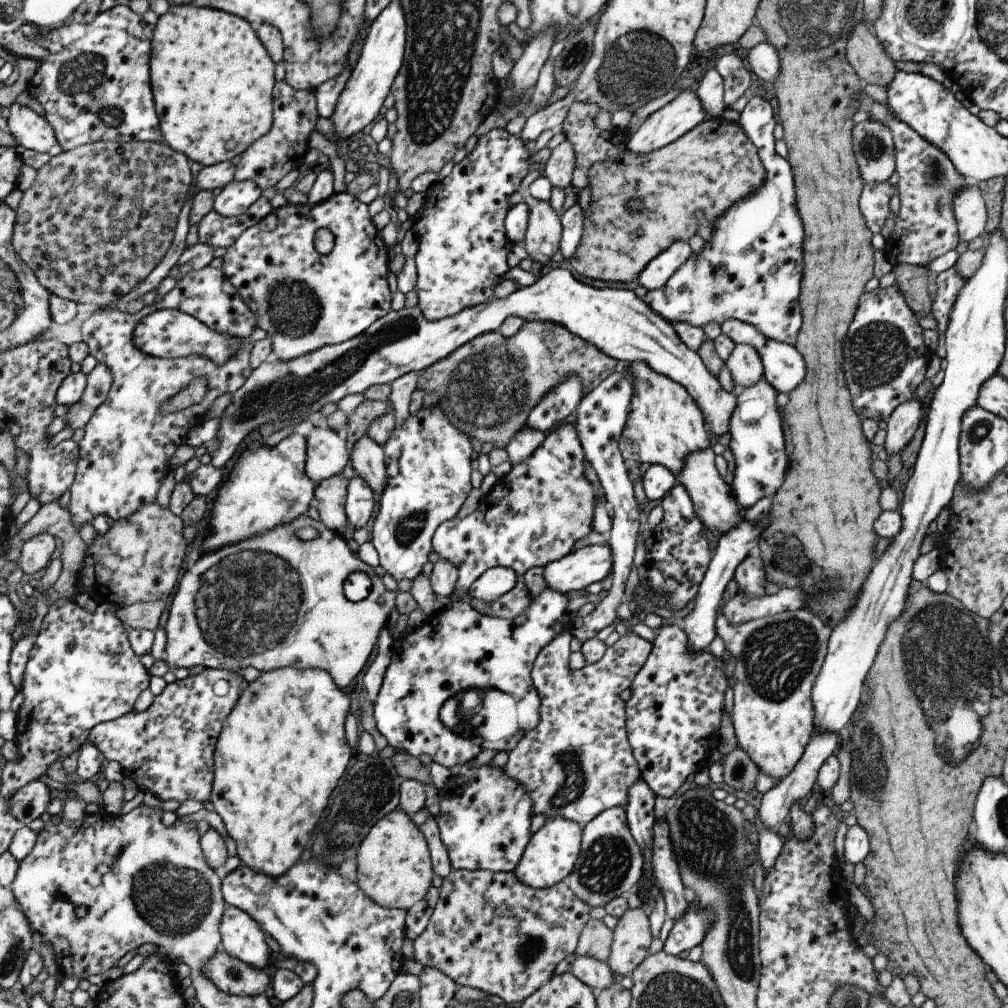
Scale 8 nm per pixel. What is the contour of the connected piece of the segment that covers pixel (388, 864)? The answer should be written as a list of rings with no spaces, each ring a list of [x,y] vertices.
[[[399,809],[377,820],[365,834],[356,851],[356,868],[357,886],[371,902],[383,908],[405,911],[425,898],[433,876],[429,848],[423,834]]]

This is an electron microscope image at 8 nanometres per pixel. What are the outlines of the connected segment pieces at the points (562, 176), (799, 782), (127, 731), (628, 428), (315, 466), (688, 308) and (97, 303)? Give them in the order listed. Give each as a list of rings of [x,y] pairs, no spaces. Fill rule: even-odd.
[[[565,139],[551,150],[547,162],[541,168],[541,173],[553,187],[563,191],[563,188],[571,185],[574,165],[573,148]]]
[[[815,730],[815,732],[812,732],[805,746],[803,755],[791,772],[779,781],[777,786],[773,786],[773,790],[767,790],[767,792],[763,793],[761,805],[756,814],[761,826],[776,832],[778,825],[787,821],[791,804],[801,800],[801,798],[811,791],[813,784],[816,782],[817,770],[821,767],[821,764],[833,754],[837,746],[837,735],[838,734],[833,734],[833,732],[827,732],[827,730]]]
[[[203,668],[199,674],[188,674],[183,680],[166,684],[159,696],[143,712],[131,712],[115,720],[97,724],[92,729],[88,740],[107,761],[121,765],[123,777],[133,780],[138,791],[150,793],[160,801],[174,800],[181,803],[187,799],[203,802],[210,800],[213,780],[213,752],[223,720],[233,710],[237,698],[241,696],[246,681],[235,671],[226,669]],[[217,680],[227,682],[229,688],[225,695],[215,696],[212,686]]]
[[[641,360],[629,363],[629,374],[633,378],[633,394],[627,422],[618,441],[619,453],[623,459],[633,460],[641,467],[663,466],[677,478],[685,456],[709,448],[709,430],[705,428],[703,414],[679,384],[651,372]]]
[[[313,427],[305,441],[304,472],[313,484],[342,474],[350,456],[342,435],[329,428]]]
[[[752,97],[741,110],[736,124],[743,130],[749,141],[755,146],[761,165],[765,170],[763,186],[751,196],[741,198],[717,218],[712,226],[709,242],[704,242],[703,250],[699,254],[691,254],[681,268],[669,276],[663,288],[647,291],[641,300],[657,316],[663,318],[670,325],[675,322],[687,322],[691,326],[703,328],[708,323],[723,324],[725,320],[736,319],[753,326],[766,338],[795,344],[797,328],[801,326],[801,314],[798,306],[798,291],[801,281],[801,242],[803,242],[803,228],[795,210],[795,194],[791,182],[791,168],[787,160],[777,156],[774,150],[772,131],[775,120],[773,110],[764,98]]]
[[[163,141],[91,142],[81,148],[58,152],[38,171],[34,183],[20,200],[13,247],[52,294],[79,304],[93,304],[94,308],[108,307],[145,280],[169,249],[187,190],[192,185],[187,160]]]

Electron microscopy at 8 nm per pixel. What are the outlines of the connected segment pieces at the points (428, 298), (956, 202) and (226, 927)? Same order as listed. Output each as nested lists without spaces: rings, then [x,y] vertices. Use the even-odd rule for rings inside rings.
[[[500,124],[479,137],[475,148],[461,162],[455,164],[443,180],[437,180],[423,193],[423,208],[412,219],[410,230],[417,242],[414,287],[416,308],[427,322],[435,322],[453,316],[463,308],[473,308],[477,304],[493,300],[497,284],[504,280],[504,275],[509,270],[506,258],[511,244],[504,230],[506,212],[511,208],[507,200],[517,191],[527,174],[529,161],[529,152],[523,140],[509,134]]]
[[[975,183],[957,190],[953,196],[953,216],[957,224],[958,238],[969,242],[983,233],[986,224],[986,209]]]
[[[227,906],[223,910],[223,914],[220,919],[220,924],[218,926],[220,935],[220,949],[229,954],[231,958],[237,958],[241,960],[243,964],[247,964],[247,968],[255,968],[255,970],[261,970],[265,966],[270,964],[270,956],[273,956],[271,952],[267,949],[267,944],[265,944],[265,936],[260,930],[258,924],[253,922],[245,912],[235,908],[233,906]]]

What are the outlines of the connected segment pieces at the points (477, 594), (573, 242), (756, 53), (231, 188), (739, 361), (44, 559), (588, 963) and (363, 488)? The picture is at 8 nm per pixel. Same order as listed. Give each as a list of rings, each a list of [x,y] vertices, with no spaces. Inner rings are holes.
[[[495,567],[485,570],[469,586],[467,595],[480,605],[487,605],[503,596],[515,586],[515,574],[507,568]]]
[[[575,204],[562,213],[559,217],[561,234],[557,250],[563,258],[569,260],[569,258],[575,254],[577,244],[579,244],[583,234],[583,212],[582,209]]]
[[[759,42],[750,50],[747,50],[745,58],[751,73],[763,81],[773,82],[779,76],[779,68],[781,68],[781,60],[777,50],[771,44]]]
[[[251,180],[243,182],[230,181],[214,197],[212,210],[220,216],[231,218],[247,211],[251,204],[261,197],[262,192]]]
[[[734,344],[724,364],[738,391],[757,384],[762,378],[761,358],[755,354],[755,348],[747,344]]]
[[[41,533],[25,542],[21,552],[20,569],[26,574],[35,574],[46,569],[51,556],[57,550],[57,540],[50,533]]]
[[[575,955],[574,961],[569,964],[568,971],[595,993],[611,986],[614,982],[613,972],[607,968],[605,962],[587,956]]]
[[[358,475],[348,480],[343,506],[347,523],[353,530],[366,526],[373,512],[374,500],[365,480]]]

